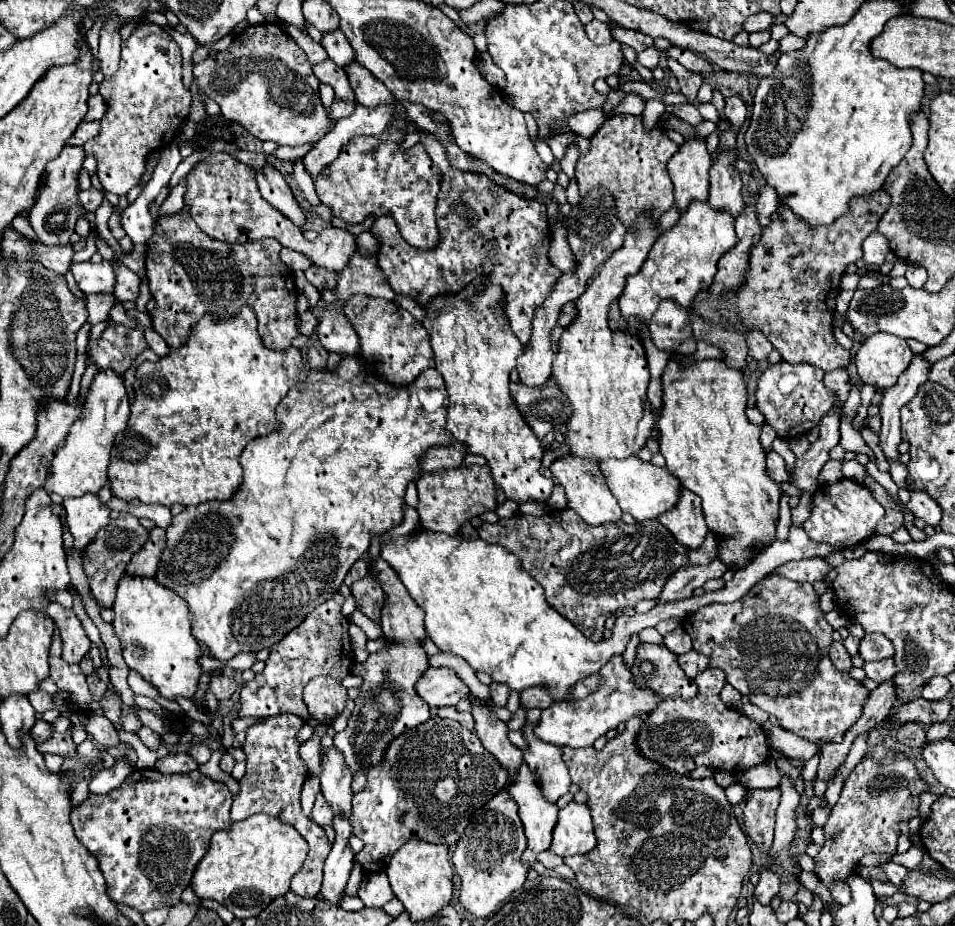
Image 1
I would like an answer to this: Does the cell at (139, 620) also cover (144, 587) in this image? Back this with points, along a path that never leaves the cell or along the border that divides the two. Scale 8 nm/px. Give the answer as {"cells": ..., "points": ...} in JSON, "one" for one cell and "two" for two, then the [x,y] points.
{"cells":"one","points":[[135,616]]}

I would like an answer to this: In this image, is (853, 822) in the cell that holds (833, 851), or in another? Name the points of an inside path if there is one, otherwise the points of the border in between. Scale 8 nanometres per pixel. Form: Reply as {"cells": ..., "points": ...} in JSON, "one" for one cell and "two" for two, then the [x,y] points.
{"cells":"one","points":[[840,844]]}

